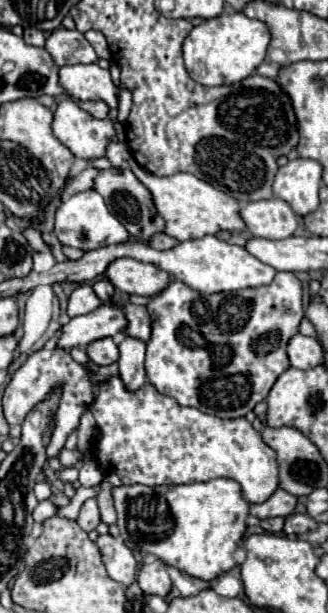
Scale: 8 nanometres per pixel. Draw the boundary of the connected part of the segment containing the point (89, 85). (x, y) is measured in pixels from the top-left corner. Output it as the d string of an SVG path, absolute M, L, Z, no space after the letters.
M75 64L59 68L59 84L65 94L85 102L85 100L105 100L111 108L109 117L117 123L118 97L117 88L111 80L109 70L103 70L99 64Z

